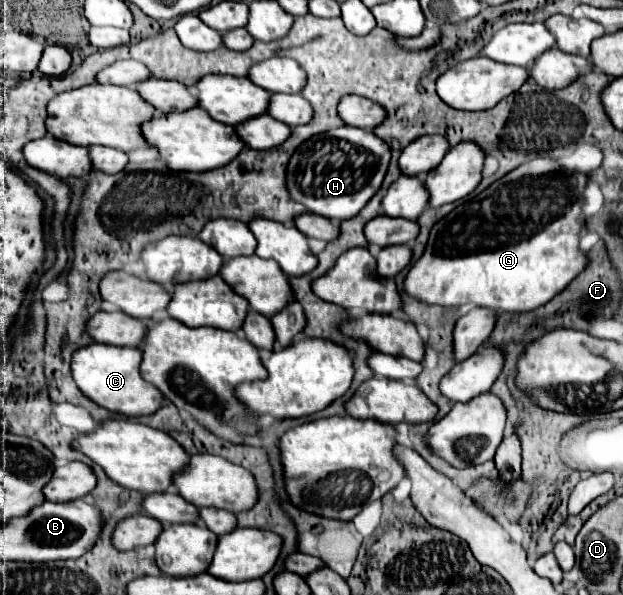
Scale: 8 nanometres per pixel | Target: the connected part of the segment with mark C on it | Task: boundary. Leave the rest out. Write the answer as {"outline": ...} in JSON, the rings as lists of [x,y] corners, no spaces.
{"outline":[[[91,344],[73,352],[73,378],[79,390],[99,406],[123,416],[147,416],[163,406],[165,396],[141,378],[141,348],[119,348],[109,344]]]}

